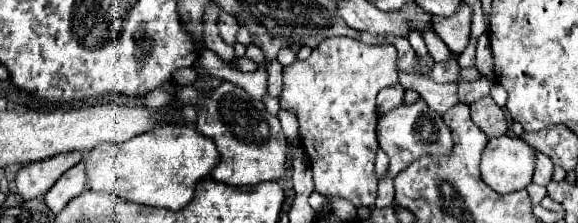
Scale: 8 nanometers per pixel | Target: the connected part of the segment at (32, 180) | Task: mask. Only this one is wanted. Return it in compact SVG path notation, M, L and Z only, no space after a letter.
M81 152L59 154L43 162L31 162L17 172L17 190L25 200L43 196L69 168L79 164L85 156Z

